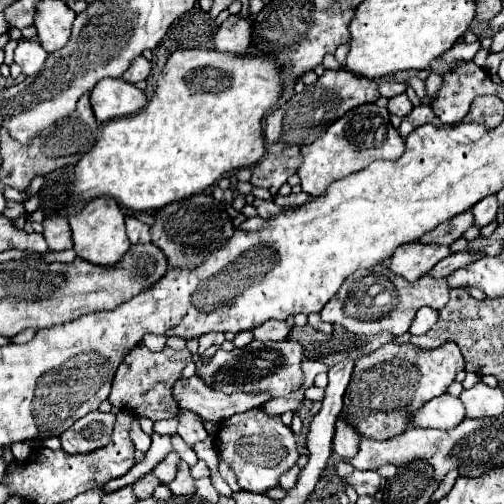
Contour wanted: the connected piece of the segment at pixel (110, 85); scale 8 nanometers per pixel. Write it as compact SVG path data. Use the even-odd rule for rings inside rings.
M101 79L91 91L91 107L97 121L109 121L139 111L147 103L145 93L123 79Z

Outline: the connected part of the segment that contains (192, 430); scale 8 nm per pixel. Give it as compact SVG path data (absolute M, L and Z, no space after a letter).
M181 413L177 433L179 433L179 435L183 437L183 441L185 441L187 445L191 445L191 447L193 447L195 443L207 439L207 431L205 431L201 419L199 419L195 413Z

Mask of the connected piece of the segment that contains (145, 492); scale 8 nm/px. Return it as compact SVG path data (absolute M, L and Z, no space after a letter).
M147 473L145 479L139 479L139 483L133 483L133 491L137 495L137 499L147 499L153 495L153 491L163 485L153 473Z

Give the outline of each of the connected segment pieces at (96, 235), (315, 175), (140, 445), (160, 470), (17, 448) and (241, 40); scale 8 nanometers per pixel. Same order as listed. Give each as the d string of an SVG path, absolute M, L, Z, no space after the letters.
M93 199L85 205L83 211L69 219L69 225L73 231L73 251L79 259L89 261L93 265L113 267L123 259L123 255L131 247L125 233L125 215L113 199Z
M375 103L355 107L349 113L345 113L341 119L337 119L311 145L301 147L303 161L297 171L297 175L301 177L301 189L311 197L319 197L333 181L357 173L377 159L397 161L403 155L403 151L405 151L403 137L397 133L397 129L393 129L387 109Z
M135 419L135 423L133 423L133 427L131 427L131 439L133 439L135 447L137 447L139 451L143 451L143 453L145 453L145 451L149 449L149 445L151 445L151 437L147 437L147 433L141 431L137 419Z
M171 453L171 455L167 455L167 459L163 461L163 463L159 463L159 467L155 467L155 475L165 483L165 485L169 485L173 479L175 479L175 475L177 475L177 465L179 465L179 461L181 461L181 457L177 455L177 453Z
M15 443L15 445L11 445L11 451L13 451L17 461L25 463L29 459L29 455L31 455L31 445L29 443Z
M231 15L215 33L215 49L221 53L245 55L251 45L251 21Z

